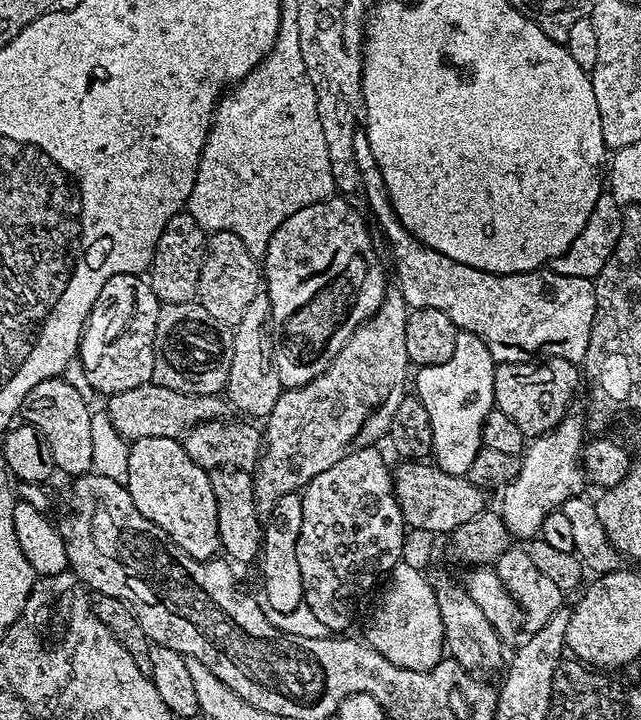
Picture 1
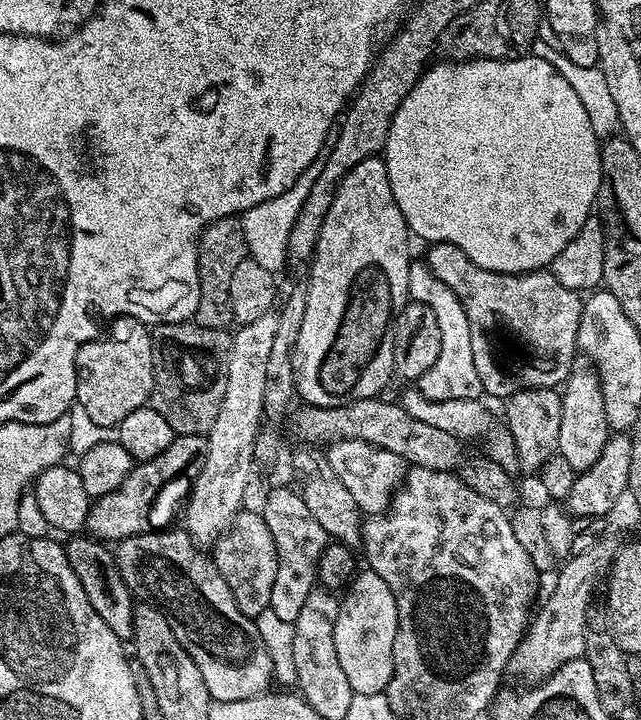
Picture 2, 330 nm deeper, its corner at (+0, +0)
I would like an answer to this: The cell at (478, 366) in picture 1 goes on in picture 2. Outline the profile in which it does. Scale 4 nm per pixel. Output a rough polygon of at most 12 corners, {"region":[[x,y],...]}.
{"region":[[410,263],[408,295],[434,310],[438,362],[418,389],[428,400],[481,399],[470,322],[454,290]]}

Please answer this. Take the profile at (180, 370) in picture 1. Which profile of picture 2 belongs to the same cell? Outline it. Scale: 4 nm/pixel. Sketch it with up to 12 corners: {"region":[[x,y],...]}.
{"region":[[151,329],[150,407],[204,436],[226,394],[232,336]]}

